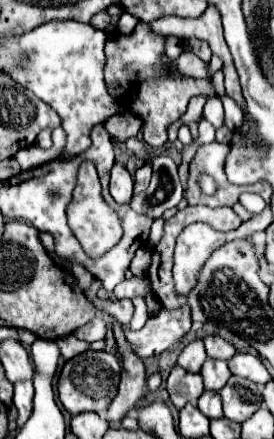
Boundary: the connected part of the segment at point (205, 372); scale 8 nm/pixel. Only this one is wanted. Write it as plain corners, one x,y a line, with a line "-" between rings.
206,359
206,363
202,365
200,375
204,377
204,387
210,391
220,391
224,387
224,383
228,383
230,379
230,369
226,365
226,361
218,361
218,359

